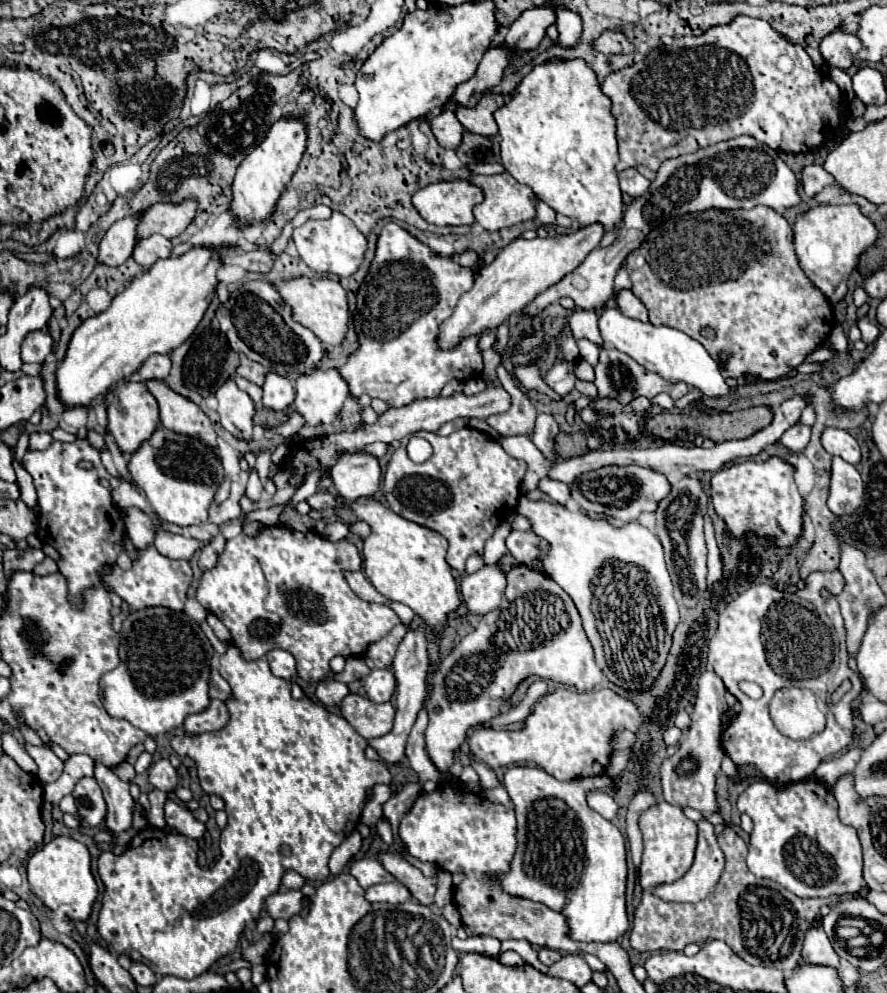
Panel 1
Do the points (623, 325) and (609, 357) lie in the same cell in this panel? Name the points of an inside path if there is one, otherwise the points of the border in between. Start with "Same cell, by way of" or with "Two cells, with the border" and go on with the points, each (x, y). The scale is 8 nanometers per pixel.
Two cells, with the border (603, 345), (608, 348), (616, 348), (616, 350), (628, 354), (638, 364), (645, 366), (652, 372), (657, 372), (661, 376)

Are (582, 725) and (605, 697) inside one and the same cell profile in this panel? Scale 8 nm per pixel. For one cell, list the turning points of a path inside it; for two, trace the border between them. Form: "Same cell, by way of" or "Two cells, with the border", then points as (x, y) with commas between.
Same cell, by way of (594, 710)

